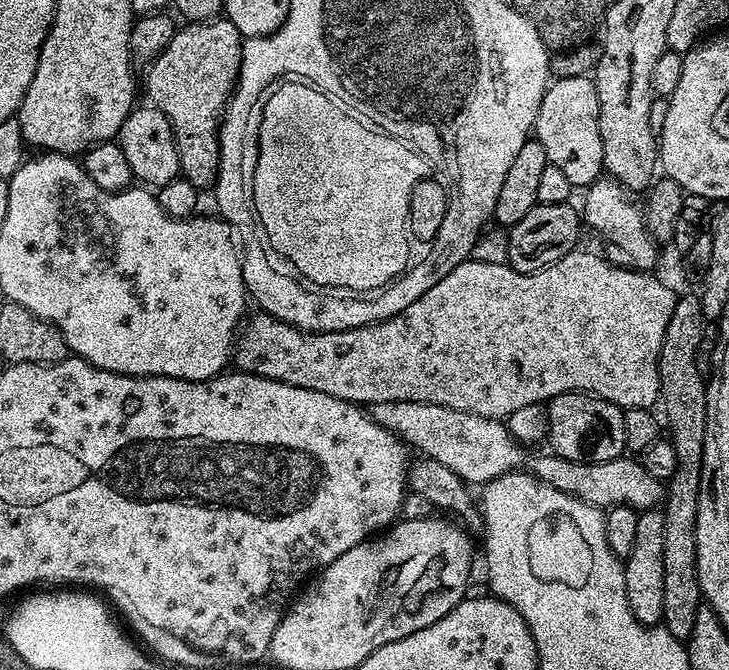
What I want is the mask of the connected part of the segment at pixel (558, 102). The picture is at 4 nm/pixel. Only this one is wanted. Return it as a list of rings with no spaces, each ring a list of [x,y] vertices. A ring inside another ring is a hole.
[[[591,75],[553,79],[545,87],[542,106],[534,121],[534,139],[542,142],[548,163],[558,166],[573,189],[584,190],[604,172],[600,107],[596,81]]]

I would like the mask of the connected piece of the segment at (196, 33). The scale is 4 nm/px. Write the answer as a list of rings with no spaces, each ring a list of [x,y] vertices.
[[[226,18],[188,22],[177,27],[174,38],[147,65],[144,76],[144,88],[148,91],[151,107],[157,108],[170,122],[174,142],[178,150],[180,176],[198,190],[211,189],[216,182],[220,166],[220,125],[222,117],[231,101],[233,92],[237,91],[240,79],[240,49],[242,37],[239,30]]]

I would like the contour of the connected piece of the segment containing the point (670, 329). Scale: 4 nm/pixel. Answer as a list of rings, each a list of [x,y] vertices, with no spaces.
[[[681,295],[674,306],[674,314],[670,314],[670,326],[666,326],[666,338],[662,338],[662,354],[658,362],[660,375],[659,403],[664,404],[666,432],[674,446],[674,454],[678,454],[678,470],[674,470],[672,479],[667,481],[666,495],[662,501],[662,511],[666,522],[666,543],[662,550],[662,627],[670,630],[674,638],[687,642],[690,630],[694,630],[694,618],[702,606],[700,587],[698,586],[698,562],[696,561],[696,519],[698,518],[698,490],[700,475],[704,465],[704,439],[708,425],[708,397],[710,388],[704,385],[705,373],[698,366],[698,350],[706,339],[704,332],[706,319],[702,310],[699,295]]]

